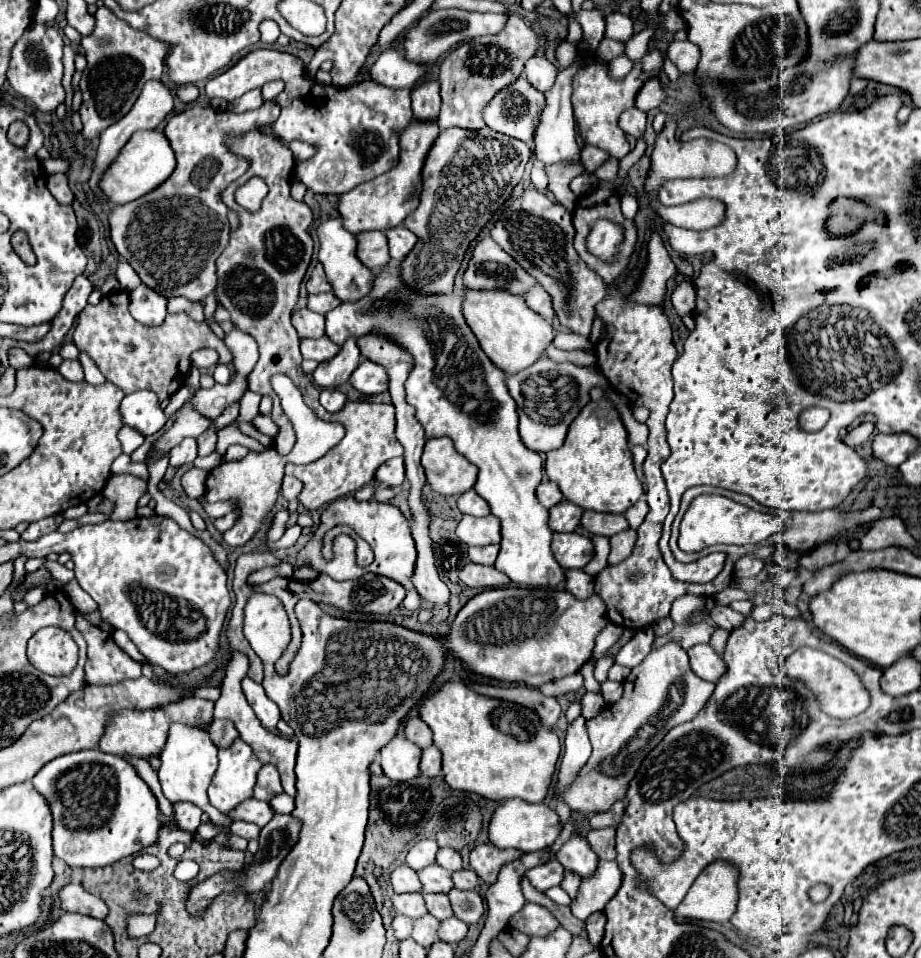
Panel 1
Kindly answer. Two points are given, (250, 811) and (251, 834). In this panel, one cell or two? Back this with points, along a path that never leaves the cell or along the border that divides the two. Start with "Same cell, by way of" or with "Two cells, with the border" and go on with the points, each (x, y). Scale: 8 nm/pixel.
Two cells, with the border (230, 821), (245, 820), (246, 822), (253, 822), (254, 824), (260, 826), (261, 829)

